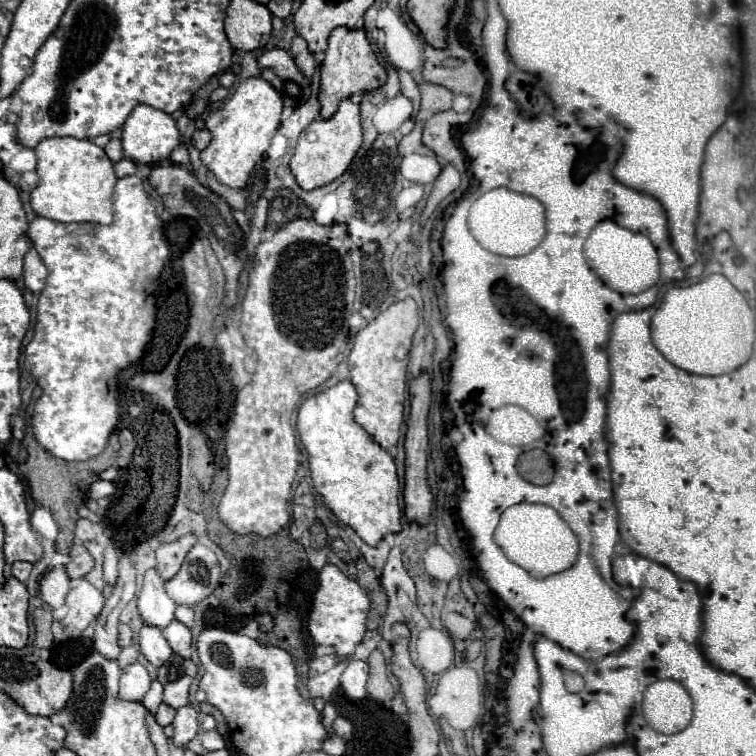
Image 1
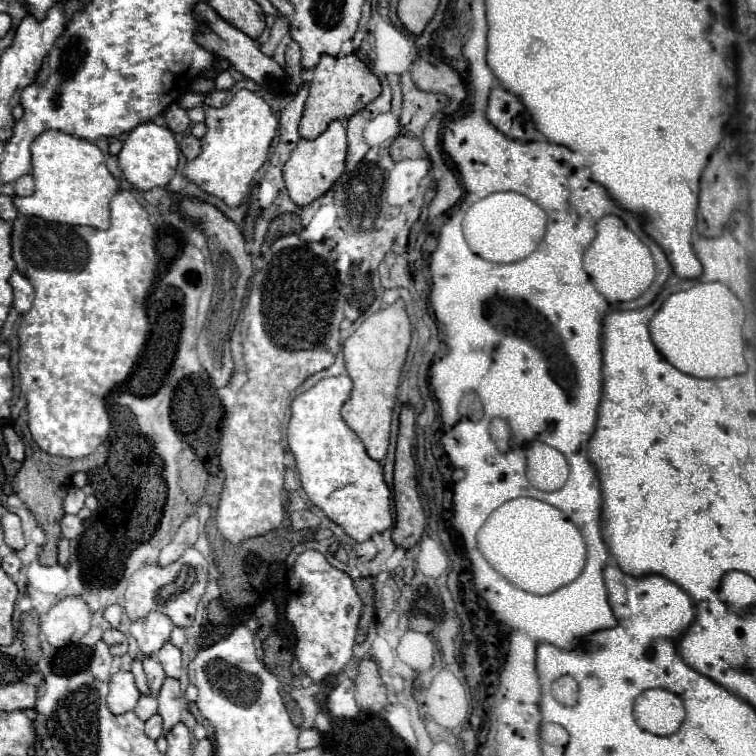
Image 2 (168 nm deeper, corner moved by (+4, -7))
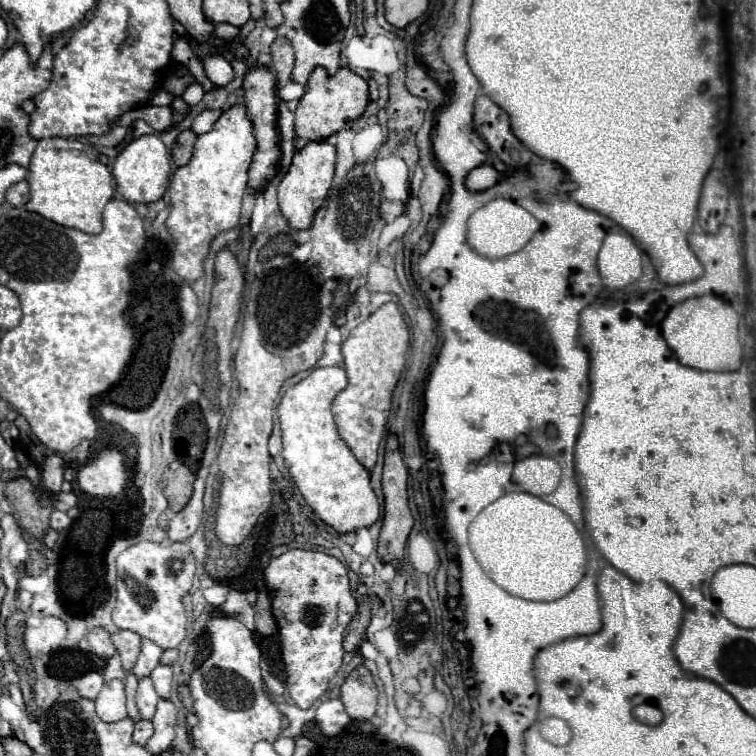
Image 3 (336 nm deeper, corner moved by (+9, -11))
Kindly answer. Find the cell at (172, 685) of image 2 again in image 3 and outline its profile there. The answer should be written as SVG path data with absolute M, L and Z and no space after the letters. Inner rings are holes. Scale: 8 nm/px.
M160 699L156 715L152 719L154 735L146 743L146 749L150 755L160 755L170 749L174 741L174 727L176 727L176 707L172 701Z

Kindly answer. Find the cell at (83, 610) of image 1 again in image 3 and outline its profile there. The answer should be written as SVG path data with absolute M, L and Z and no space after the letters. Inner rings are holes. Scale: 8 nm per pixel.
M44 617L38 627L28 627L24 631L24 645L30 657L42 657L58 647L62 647L66 639L64 621L58 617Z

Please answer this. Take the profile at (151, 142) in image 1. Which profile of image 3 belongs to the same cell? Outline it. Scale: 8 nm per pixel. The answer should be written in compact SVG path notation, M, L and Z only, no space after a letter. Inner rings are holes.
M142 135L130 141L112 167L112 175L116 179L116 191L130 203L154 203L162 199L170 185L170 153L158 135Z

